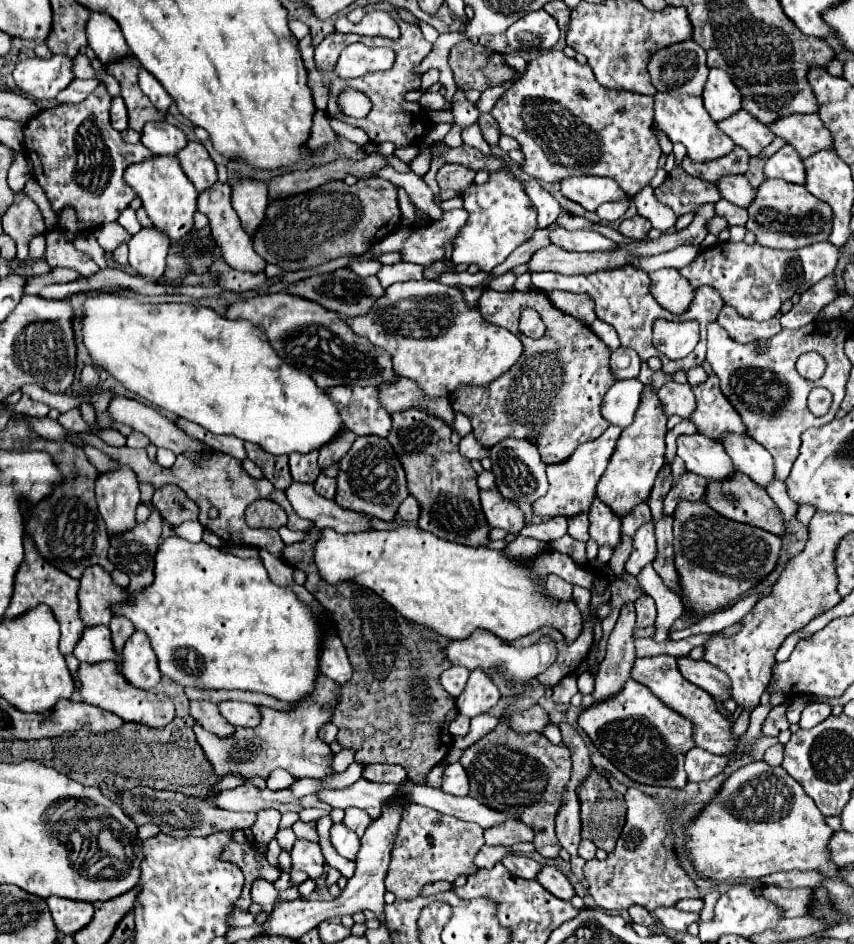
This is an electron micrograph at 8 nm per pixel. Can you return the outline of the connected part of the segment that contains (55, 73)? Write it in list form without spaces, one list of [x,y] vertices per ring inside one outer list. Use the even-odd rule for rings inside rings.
[[[52,55],[50,59],[26,59],[14,69],[14,81],[34,99],[54,99],[74,79],[72,59],[66,55]]]

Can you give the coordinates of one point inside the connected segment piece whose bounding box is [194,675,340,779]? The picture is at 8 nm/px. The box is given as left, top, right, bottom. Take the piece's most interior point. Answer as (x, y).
(290, 740)

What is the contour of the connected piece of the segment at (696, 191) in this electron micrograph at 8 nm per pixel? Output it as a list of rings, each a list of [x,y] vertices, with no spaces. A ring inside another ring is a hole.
[[[674,167],[668,179],[654,189],[658,201],[668,205],[678,217],[684,213],[694,213],[696,207],[704,203],[716,203],[722,195],[714,183],[700,183],[692,179],[682,167]]]

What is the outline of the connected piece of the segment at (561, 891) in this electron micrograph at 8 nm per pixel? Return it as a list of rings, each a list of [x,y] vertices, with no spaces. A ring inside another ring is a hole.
[[[542,867],[540,875],[536,877],[536,881],[546,887],[546,891],[550,891],[554,897],[570,901],[576,893],[574,887],[570,885],[570,881],[566,879],[564,873],[560,873],[556,867]]]

